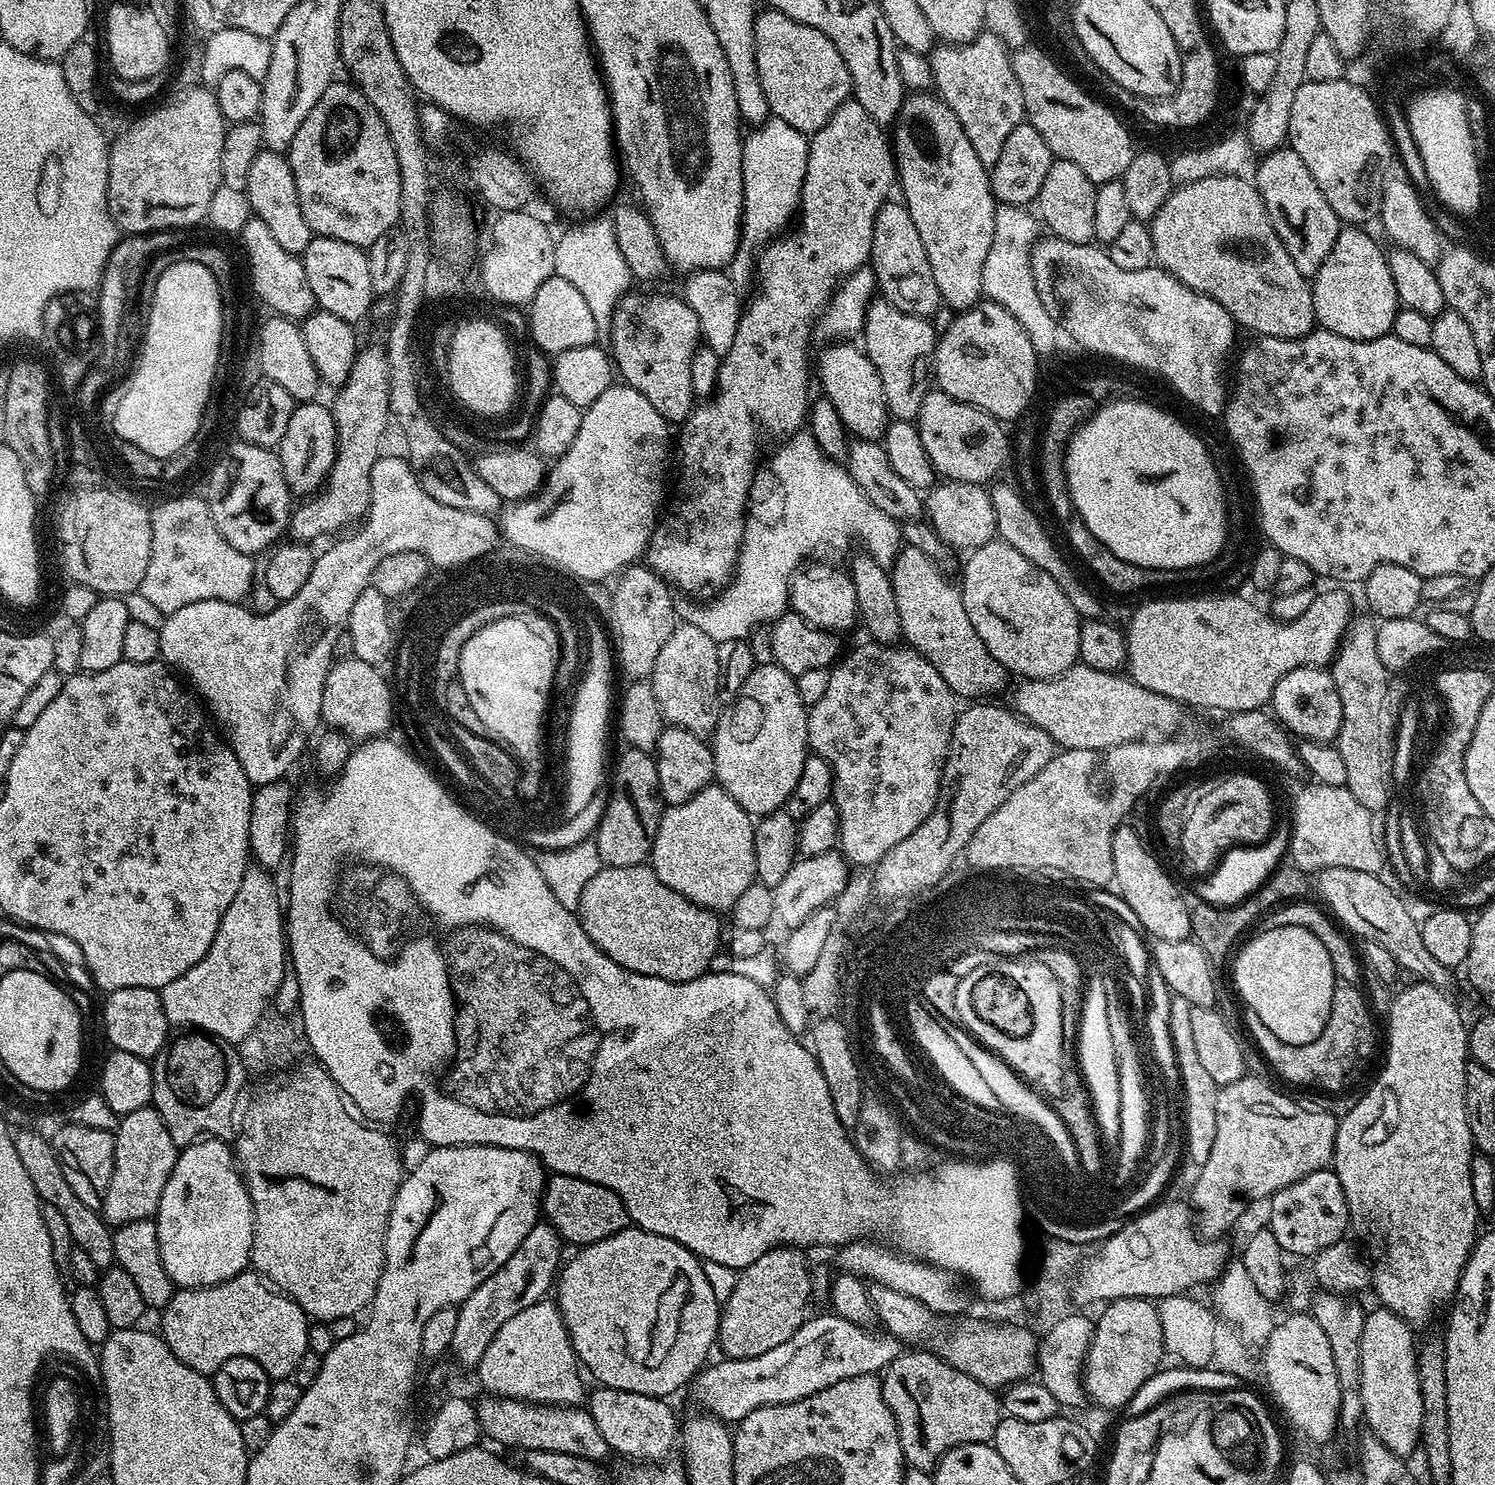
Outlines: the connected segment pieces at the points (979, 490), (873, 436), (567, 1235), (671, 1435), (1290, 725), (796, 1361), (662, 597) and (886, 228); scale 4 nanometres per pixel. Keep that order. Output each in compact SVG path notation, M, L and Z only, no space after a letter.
M957 480L937 483L926 496L926 520L932 525L938 538L942 538L942 542L946 542L952 550L981 548L982 545L997 539L992 494L982 484Z
M832 342L820 356L820 384L823 395L834 402L838 418L848 427L849 433L857 440L879 441L887 430L890 417L886 406L886 394L882 394L882 378L874 370L874 362L852 342Z
M552 1174L547 1177L542 1212L560 1235L563 1243L568 1246L570 1244L583 1246L598 1242L602 1238L610 1238L610 1234L618 1234L630 1224L626 1206L614 1190L598 1186L598 1182L586 1182L573 1176Z
M596 1386L587 1393L586 1407L594 1418L602 1438L606 1438L609 1449L620 1456L629 1456L632 1462L664 1462L668 1451L678 1444L678 1420L672 1413L667 1399L646 1394L634 1394L630 1390L614 1390Z
M1327 667L1290 670L1290 674L1274 686L1270 708L1275 719L1300 740L1331 744L1342 726L1342 698L1338 698L1338 686L1334 686L1334 678Z
M835 1314L816 1316L805 1319L804 1323L786 1342L779 1343L772 1350L758 1357L732 1360L720 1358L720 1361L709 1363L707 1367L696 1373L691 1381L692 1396L701 1404L703 1411L709 1416L716 1416L725 1422L739 1422L754 1410L767 1404L789 1404L795 1400L806 1398L810 1394L818 1394L818 1390L826 1390L826 1386L834 1386L834 1382L842 1382L846 1378L871 1376L887 1369L888 1365L901 1355L901 1341L889 1336L883 1330L868 1332L865 1325L846 1322L846 1318Z
M637 562L623 569L615 577L614 583L616 589L612 588L610 592L610 615L614 618L615 627L614 633L610 635L610 644L614 649L614 660L619 671L621 668L629 676L629 681L640 682L651 677L654 662L658 662L658 654L662 651L662 646L666 646L666 638L670 638L678 623L678 608L676 612L675 606L672 605L673 589L643 563Z
M885 202L874 218L870 267L876 275L879 295L906 314L931 318L942 301L930 270L930 258L926 258L926 246L922 246L918 226L914 226L910 210L903 202L892 203Z

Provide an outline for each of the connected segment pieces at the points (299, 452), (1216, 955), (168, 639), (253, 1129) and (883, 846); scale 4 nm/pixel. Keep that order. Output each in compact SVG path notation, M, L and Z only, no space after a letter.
M297 403L290 414L290 426L286 426L286 434L282 434L282 442L278 445L280 469L288 483L288 491L300 498L311 497L328 483L336 457L336 423L331 407L320 403Z
M1287 866L1277 867L1276 871L1264 881L1264 885L1251 896L1240 901L1238 904L1229 904L1227 906L1213 906L1203 902L1196 902L1191 905L1192 914L1192 936L1196 943L1200 944L1202 950L1208 956L1208 961L1212 966L1218 966L1233 951L1232 943L1251 926L1261 918L1265 917L1274 908L1272 900L1276 902L1288 902L1293 898L1303 897L1304 880L1306 873L1298 867Z
M381 454L374 462L374 470L370 470L372 500L368 504L368 515L359 525L361 528L350 536L336 538L341 540L333 539L333 544L317 555L310 578L306 578L302 590L298 590L294 598L279 601L277 608L270 613L254 613L243 603L230 600L190 602L190 606L182 606L182 610L167 613L163 617L164 624L159 625L163 663L173 669L180 668L179 675L191 685L207 711L211 715L213 712L224 723L223 739L234 758L238 758L242 774L246 774L253 786L285 779L289 775L287 772L299 762L308 739L310 744L314 733L321 727L322 690L334 663L334 642L338 642L338 634L347 629L354 602L358 594L371 585L374 570L382 558L390 558L390 554L417 552L428 559L433 569L439 570L457 568L501 547L500 525L492 516L442 506L426 494L409 461L400 456Z
M316 1062L306 1063L301 1063L295 1070L281 1075L281 1080L273 1088L266 1089L253 1102L252 1109L248 1112L248 1121L244 1124L244 1133L241 1136L239 1133L235 1137L234 1155L252 1199L254 1219L252 1222L251 1267L259 1272L265 1280L275 1285L284 1295L290 1297L307 1316L320 1322L333 1322L332 1320L344 1320L347 1316L354 1315L355 1312L362 1311L361 1313L363 1313L371 1305L384 1269L384 1235L388 1229L390 1210L396 1197L396 1191L400 1188L401 1179L405 1175L406 1164L404 1168L403 1162L400 1161L399 1146L384 1133L384 1130L376 1126L369 1126L363 1119L353 1115L346 1103L344 1093L334 1082L334 1078L330 1078L330 1074L325 1068L321 1068Z
M867 643L858 645L853 652L845 651L832 665L830 683L828 683L824 697L813 706L808 714L808 747L815 755L826 758L826 762L830 762L832 767L831 801L835 804L840 819L838 848L856 866L858 866L858 854L880 852L882 855L886 855L890 851L890 836L910 838L908 828L918 830L918 826L922 826L922 822L926 822L926 818L932 813L940 797L944 763L948 757L950 738L958 715L958 707L956 708L958 697L950 690L950 686L946 686L946 682L942 682L942 674L938 674L938 670L934 670L934 666L930 666L930 662L922 653L911 646Z

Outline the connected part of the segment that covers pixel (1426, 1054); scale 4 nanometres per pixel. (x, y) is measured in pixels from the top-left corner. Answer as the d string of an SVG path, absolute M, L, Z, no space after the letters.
M1412 982L1409 988L1404 988L1401 992L1395 993L1392 1006L1386 1013L1386 1019L1388 1019L1388 1061L1384 1064L1384 1069L1380 1072L1380 1077L1373 1082L1368 1088L1368 1093L1361 1098L1360 1101L1356 1100L1353 1103L1351 1110L1342 1117L1339 1117L1336 1125L1336 1155L1334 1157L1334 1171L1338 1182L1342 1182L1342 1190L1346 1194L1346 1202L1348 1203L1348 1219L1350 1221L1351 1231L1357 1232L1358 1235L1364 1239L1364 1248L1368 1251L1367 1259L1370 1261L1370 1288L1371 1291L1376 1291L1376 1296L1381 1305L1385 1308L1389 1308L1394 1314L1398 1314L1403 1320L1407 1320L1409 1324L1413 1326L1419 1326L1424 1324L1444 1303L1447 1305L1449 1301L1456 1295L1456 1287L1460 1285L1460 1275L1464 1273L1464 1267L1468 1261L1468 1255L1472 1253L1472 1248L1475 1246L1478 1239L1478 1231L1476 1232L1476 1216L1478 1217L1478 1209L1474 1202L1474 1190L1470 1187L1470 1162L1474 1155L1474 1147L1471 1138L1470 1126L1467 1125L1467 1112L1466 1112L1466 1098L1464 1097L1464 1087L1466 1086L1466 1068L1470 1061L1468 1055L1468 1028L1466 1027L1466 1020L1460 1017L1460 1012L1456 1009L1454 1001L1448 997L1449 993L1443 988L1436 988L1434 985L1425 982Z

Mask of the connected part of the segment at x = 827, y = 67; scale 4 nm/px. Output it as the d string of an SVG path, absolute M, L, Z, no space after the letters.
M764 10L754 22L754 46L769 113L786 122L786 126L794 126L794 130L805 134L817 132L826 126L834 110L852 96L850 70L846 70L838 46L822 30L814 30L814 26L806 26L781 12Z

